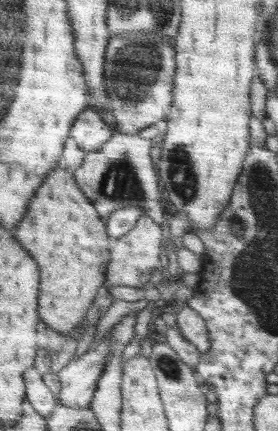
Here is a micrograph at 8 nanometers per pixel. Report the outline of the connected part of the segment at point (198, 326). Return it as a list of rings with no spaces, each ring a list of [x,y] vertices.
[[[187,305],[178,314],[178,324],[181,331],[202,351],[207,353],[212,348],[211,331],[208,321],[191,306]]]

